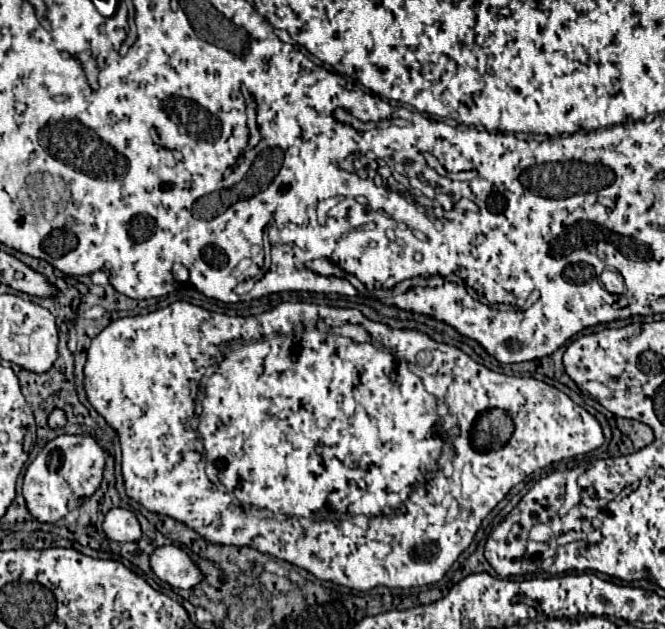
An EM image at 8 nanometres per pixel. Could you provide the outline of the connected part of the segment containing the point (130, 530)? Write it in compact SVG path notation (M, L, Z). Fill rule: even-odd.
M114 508L104 518L104 534L115 542L138 542L142 538L142 528L134 512L124 508Z

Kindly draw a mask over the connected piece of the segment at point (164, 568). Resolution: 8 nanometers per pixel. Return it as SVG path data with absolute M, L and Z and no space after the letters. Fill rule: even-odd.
M174 544L160 546L150 556L150 566L154 574L174 588L194 588L204 580L200 566Z

